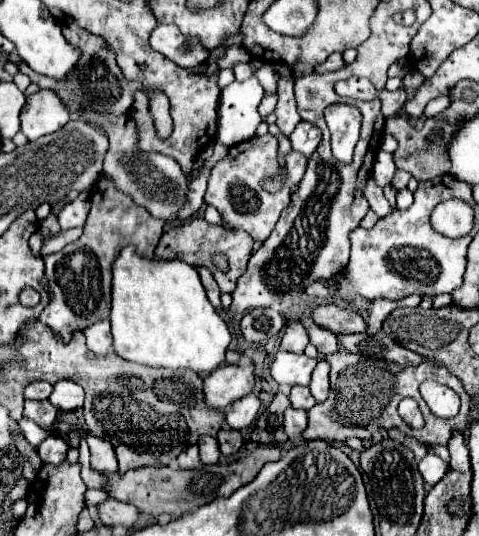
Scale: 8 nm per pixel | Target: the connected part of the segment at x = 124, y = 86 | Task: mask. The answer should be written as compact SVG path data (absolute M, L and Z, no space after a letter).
M68 24L62 28L62 34L66 38L68 44L72 44L74 48L80 50L80 58L76 62L76 66L68 72L66 78L62 80L54 80L48 78L44 74L34 72L30 66L20 64L20 72L28 74L30 80L34 84L38 84L40 88L52 88L58 92L58 96L62 100L66 100L66 104L70 106L74 118L80 118L80 110L92 110L92 112L100 112L100 114L112 114L112 118L116 120L120 114L124 114L130 106L132 106L132 90L138 90L140 84L138 82L128 82L122 74L122 70L116 64L116 54L108 48L108 42L96 34L90 34L88 30L76 26L76 24Z

